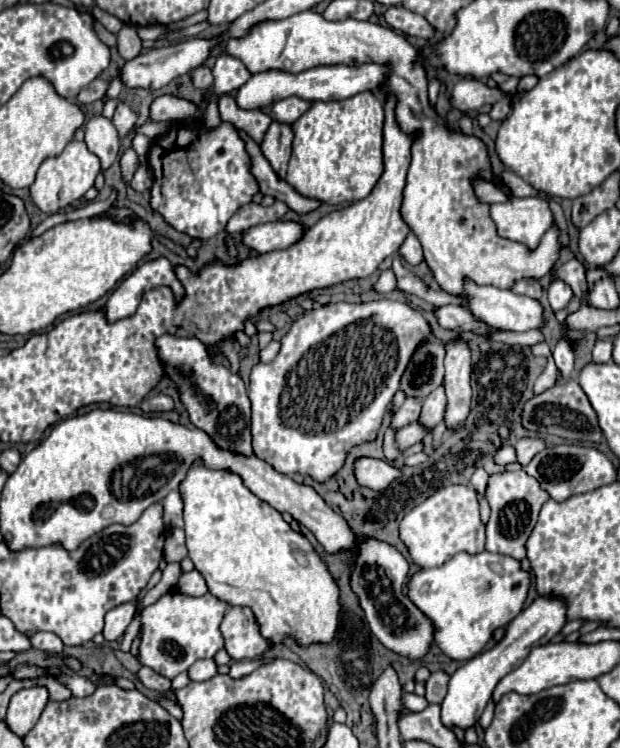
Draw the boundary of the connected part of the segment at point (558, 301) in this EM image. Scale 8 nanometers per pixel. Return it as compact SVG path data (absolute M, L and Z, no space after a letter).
M555 279L547 289L547 297L549 297L549 303L551 303L553 311L559 311L561 307L565 307L571 301L573 291L567 283L563 283L561 279Z

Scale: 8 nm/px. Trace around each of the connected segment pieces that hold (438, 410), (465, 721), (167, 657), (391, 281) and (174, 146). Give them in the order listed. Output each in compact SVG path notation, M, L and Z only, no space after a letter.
M443 383L431 391L425 401L423 401L423 411L421 411L421 417L419 421L425 423L429 427L429 431L435 429L435 425L443 419L443 413L445 413L445 407L447 407L447 395L445 395L445 387Z
M535 597L531 601L531 605L527 605L505 629L505 637L491 647L489 651L475 655L473 659L469 659L463 667L459 667L451 679L449 679L449 693L443 699L441 705L441 721L445 727L453 729L453 727L461 727L467 729L471 725L477 723L477 719L481 717L487 701L493 695L493 689L497 687L497 683L509 673L513 671L513 667L519 667L529 651L533 647L545 645L549 643L555 635L561 633L563 625L567 623L567 601L565 597Z
M183 593L163 595L157 603L149 605L141 613L141 643L137 661L151 667L159 675L173 679L177 673L187 671L195 661L213 657L223 649L223 637L219 633L219 623L227 613L227 603L213 599L205 593L201 597L191 597Z
M388 269L381 273L380 278L375 284L374 291L383 294L393 291L396 288L396 276L392 269Z
M179 95L157 97L151 103L149 117L153 123L171 123L171 127L153 141L147 153L147 165L153 171L153 183L149 189L151 209L181 233L201 239L215 237L219 231L225 229L225 223L233 217L233 213L239 207L251 203L253 195L259 193L259 183L251 173L251 155L245 149L245 141L241 139L239 129L227 121L221 121L217 127L207 127L205 111L201 111L193 101Z

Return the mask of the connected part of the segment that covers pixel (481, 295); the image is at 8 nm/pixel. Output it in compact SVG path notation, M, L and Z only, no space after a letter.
M465 281L463 297L467 299L467 305L473 315L481 317L487 325L501 329L501 331L529 331L529 329L541 329L545 325L543 319L543 305L537 299L517 295L511 289L497 289L497 287L479 287L473 281Z

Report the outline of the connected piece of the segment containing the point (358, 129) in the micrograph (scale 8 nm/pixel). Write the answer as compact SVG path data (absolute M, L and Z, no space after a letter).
M371 91L357 93L343 101L315 101L311 109L291 125L295 131L295 139L285 181L301 195L331 205L367 197L383 175L383 121L383 101Z

